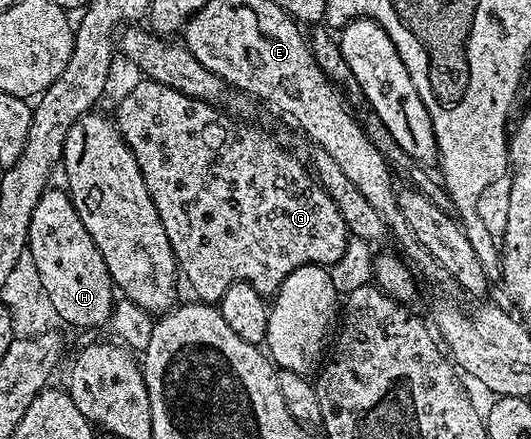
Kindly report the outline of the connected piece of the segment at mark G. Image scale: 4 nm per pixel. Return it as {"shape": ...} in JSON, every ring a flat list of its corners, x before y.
{"shape":[[144,78,141,81,141,84,117,106,114,123,136,156,138,166,142,170,142,178,146,182,146,190,150,190,150,198,158,210,158,218,162,218,162,226,166,226,166,238,170,238,170,246,174,250,179,275,183,279,184,276,188,279,188,284,192,287,193,294,196,295,193,297,197,301,219,302,222,294,226,294,226,290,230,290,230,286,234,286,234,282,242,282,243,280,252,284,254,290,258,290,265,298,272,298,282,286,284,279,294,270,298,270,307,264,331,266,338,263,350,241,348,224,342,218,334,198,320,185,319,179,313,175,305,161,303,164,294,153,287,152,270,133,263,132,262,129,248,124,252,122,233,118,214,105,206,103,206,101,188,97,186,94,168,88,156,80]]}

